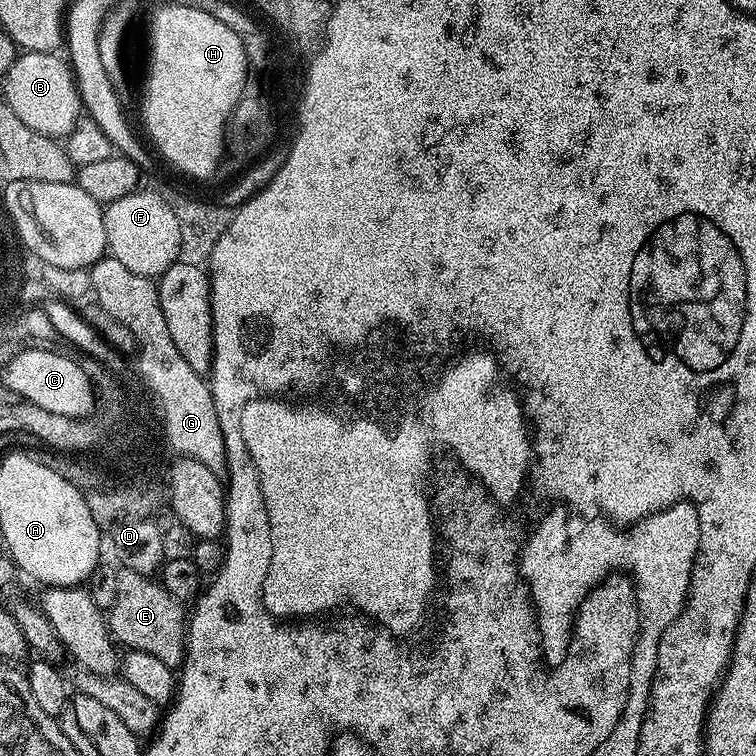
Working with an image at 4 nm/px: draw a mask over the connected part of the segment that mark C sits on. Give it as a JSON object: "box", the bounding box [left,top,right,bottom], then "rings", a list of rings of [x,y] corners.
{"box":[2,346,98,418],"rings":[[[28,346],[4,364],[2,371],[3,387],[13,397],[29,405],[42,406],[42,410],[51,410],[54,414],[66,414],[66,418],[83,418],[97,411],[98,392],[92,379],[84,373],[75,359],[63,356],[60,350],[53,350],[48,346]]]}

